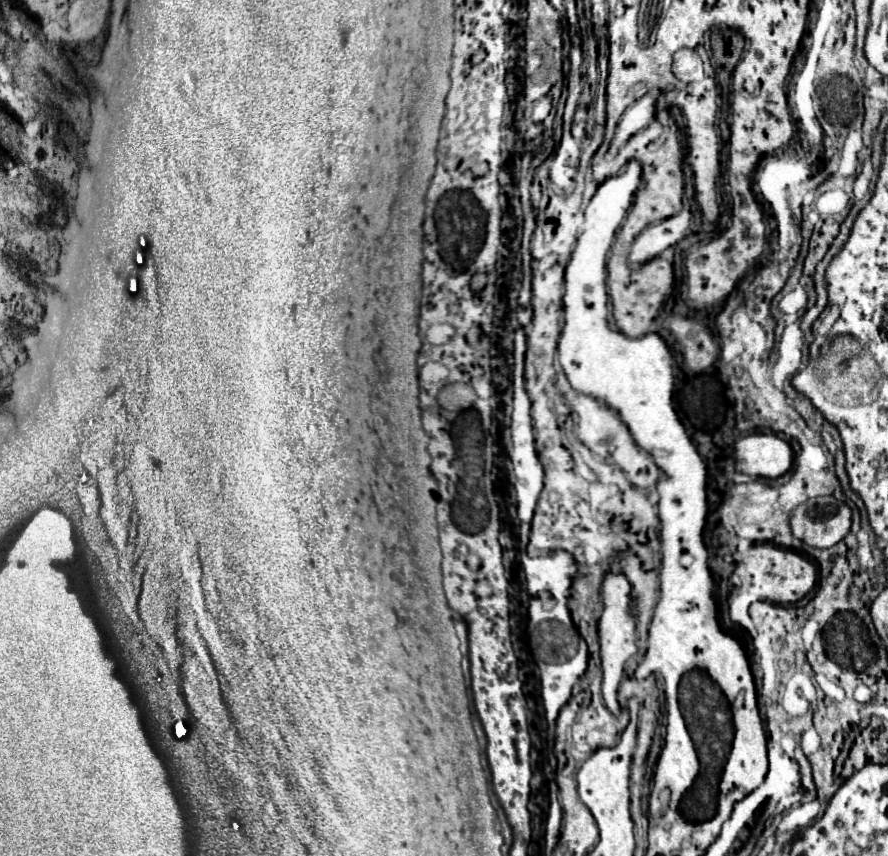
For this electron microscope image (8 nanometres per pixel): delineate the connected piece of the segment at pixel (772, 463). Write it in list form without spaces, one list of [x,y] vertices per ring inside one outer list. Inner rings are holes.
[[[752,433],[736,441],[734,459],[746,475],[776,479],[790,469],[792,449],[776,435]]]

